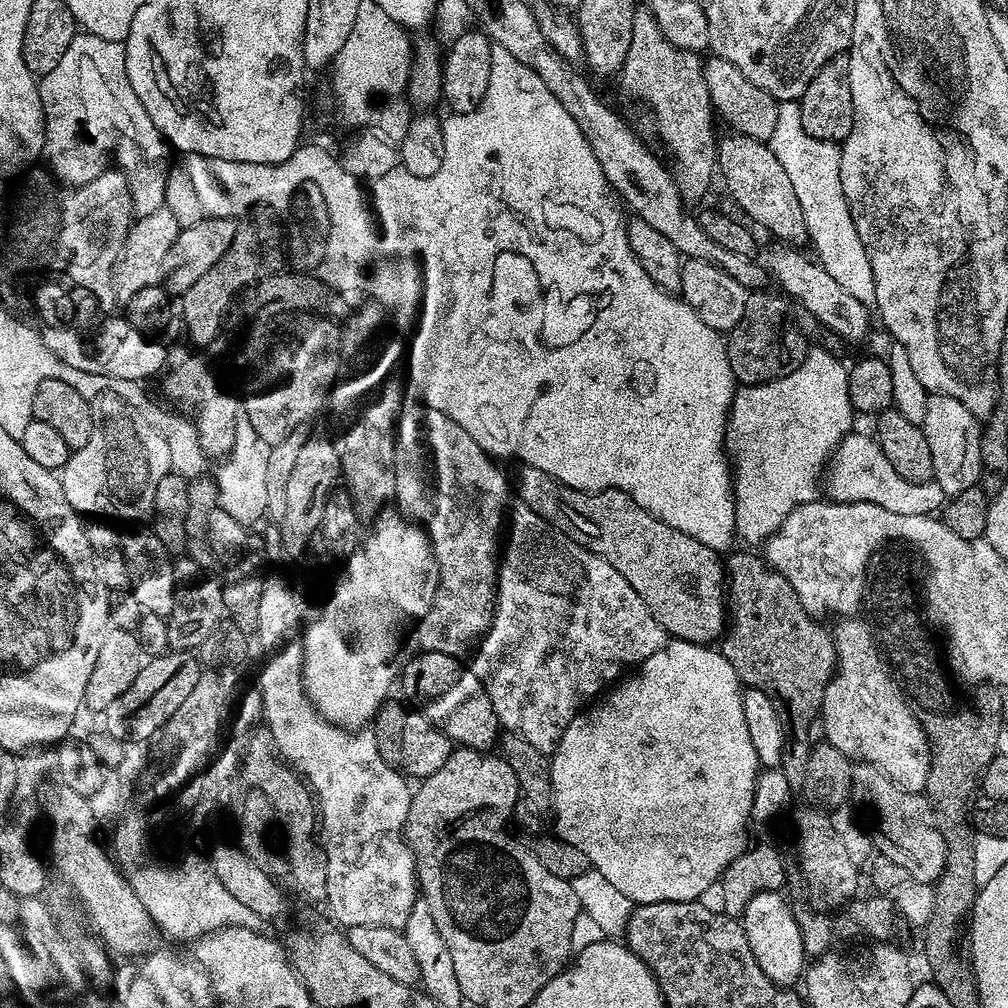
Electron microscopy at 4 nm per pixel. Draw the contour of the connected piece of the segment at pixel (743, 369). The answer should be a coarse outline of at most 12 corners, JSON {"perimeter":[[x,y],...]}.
{"perimeter":[[749,291],[726,340],[740,386],[798,370],[810,347],[788,296]]}

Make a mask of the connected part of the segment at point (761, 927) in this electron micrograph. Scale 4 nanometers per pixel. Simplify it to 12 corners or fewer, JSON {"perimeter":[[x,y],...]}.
{"perimeter":[[780,892],[754,894],[742,917],[754,962],[791,989],[806,971],[797,913]]}

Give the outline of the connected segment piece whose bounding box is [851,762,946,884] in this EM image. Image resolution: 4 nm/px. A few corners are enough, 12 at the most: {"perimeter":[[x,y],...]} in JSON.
{"perimeter":[[853,763],[851,799],[876,812],[879,851],[932,884],[946,844],[925,797]]}

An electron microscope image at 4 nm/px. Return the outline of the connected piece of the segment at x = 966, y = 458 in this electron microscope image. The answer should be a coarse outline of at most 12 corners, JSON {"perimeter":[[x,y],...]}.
{"perimeter":[[932,394],[922,427],[948,498],[982,480],[978,417]]}

